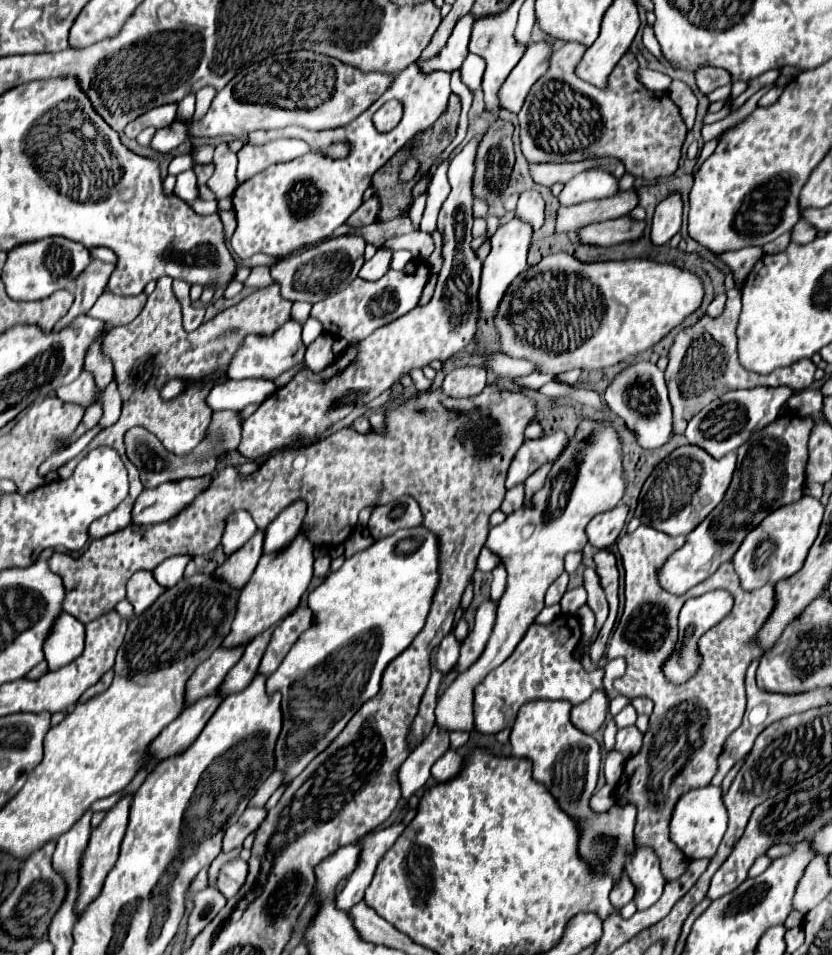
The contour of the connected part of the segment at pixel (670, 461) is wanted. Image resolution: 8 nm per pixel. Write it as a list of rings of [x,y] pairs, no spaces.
[[[682,445],[662,459],[646,479],[634,517],[644,525],[654,527],[666,535],[688,535],[706,515],[722,501],[732,473],[736,469],[736,453],[728,453],[722,459],[714,459],[698,445]]]

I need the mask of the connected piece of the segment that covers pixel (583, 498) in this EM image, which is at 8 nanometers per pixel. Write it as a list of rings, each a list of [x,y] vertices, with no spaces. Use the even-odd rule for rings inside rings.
[[[586,417],[576,435],[568,441],[562,455],[552,465],[552,471],[546,477],[546,483],[540,491],[530,497],[528,505],[522,505],[518,511],[510,513],[504,523],[490,529],[486,547],[502,557],[508,581],[502,599],[498,601],[496,623],[490,635],[490,641],[482,653],[482,657],[458,679],[448,687],[448,691],[440,697],[436,707],[436,725],[442,731],[472,731],[474,729],[474,715],[472,715],[472,699],[474,687],[502,661],[506,661],[520,639],[524,637],[526,629],[534,623],[534,617],[544,609],[544,593],[552,585],[552,581],[564,571],[564,557],[570,551],[580,551],[588,543],[586,539],[586,525],[588,521],[602,513],[614,509],[620,499],[624,497],[626,479],[624,479],[624,465],[622,465],[622,439],[612,423],[602,423],[596,419]],[[576,463],[576,479],[568,493],[568,501],[560,515],[552,515],[548,511],[548,499],[552,491],[552,479],[558,477],[562,471],[568,471]]]

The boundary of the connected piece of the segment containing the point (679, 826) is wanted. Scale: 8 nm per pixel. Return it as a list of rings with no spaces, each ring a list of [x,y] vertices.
[[[706,785],[692,789],[680,797],[676,803],[672,821],[670,821],[670,839],[678,845],[678,849],[684,851],[686,857],[702,859],[702,857],[714,857],[724,833],[726,833],[726,807],[722,803],[720,787]]]

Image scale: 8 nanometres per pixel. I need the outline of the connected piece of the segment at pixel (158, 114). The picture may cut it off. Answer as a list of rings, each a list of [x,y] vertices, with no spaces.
[[[172,103],[172,105],[162,105],[162,107],[158,107],[158,109],[152,109],[152,111],[140,115],[136,121],[128,123],[126,129],[124,129],[124,133],[126,133],[130,139],[136,139],[138,133],[144,131],[146,127],[156,127],[156,129],[160,129],[160,127],[170,125],[174,119],[176,119],[176,105],[174,105],[174,103]]]

